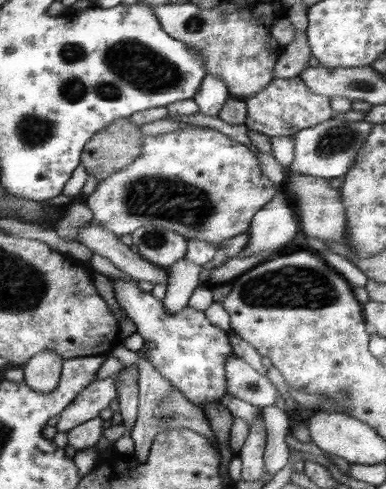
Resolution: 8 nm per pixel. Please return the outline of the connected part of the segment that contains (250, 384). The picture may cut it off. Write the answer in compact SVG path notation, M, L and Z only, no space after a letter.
M230 353L225 358L225 370L228 375L228 390L230 394L252 404L264 408L273 405L279 392L266 375L258 373L242 357Z

